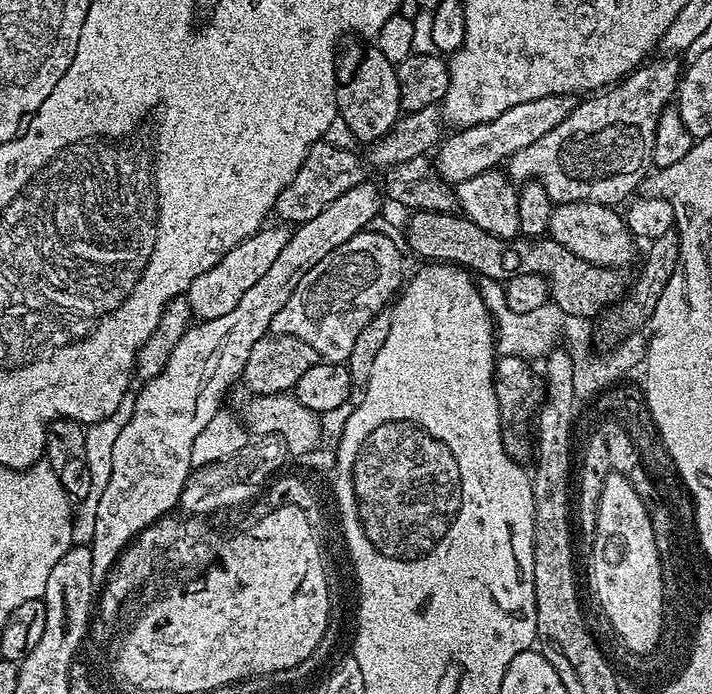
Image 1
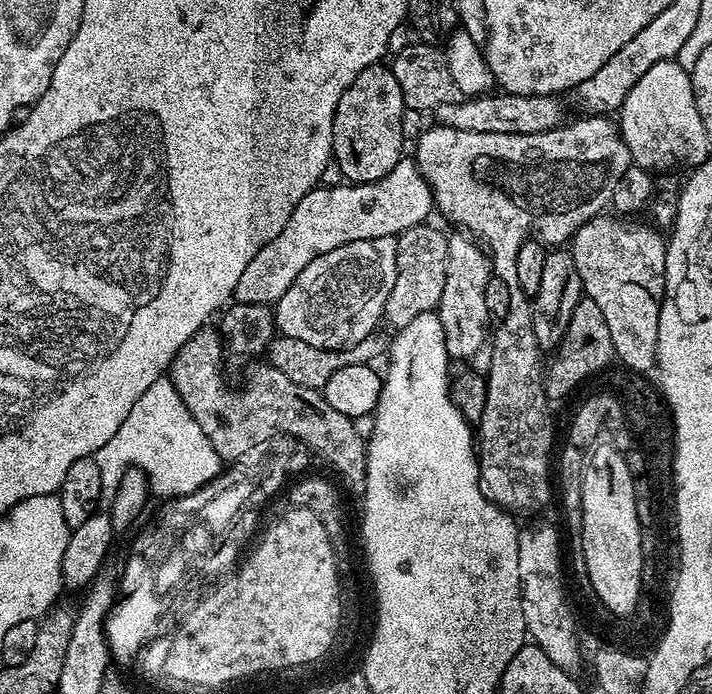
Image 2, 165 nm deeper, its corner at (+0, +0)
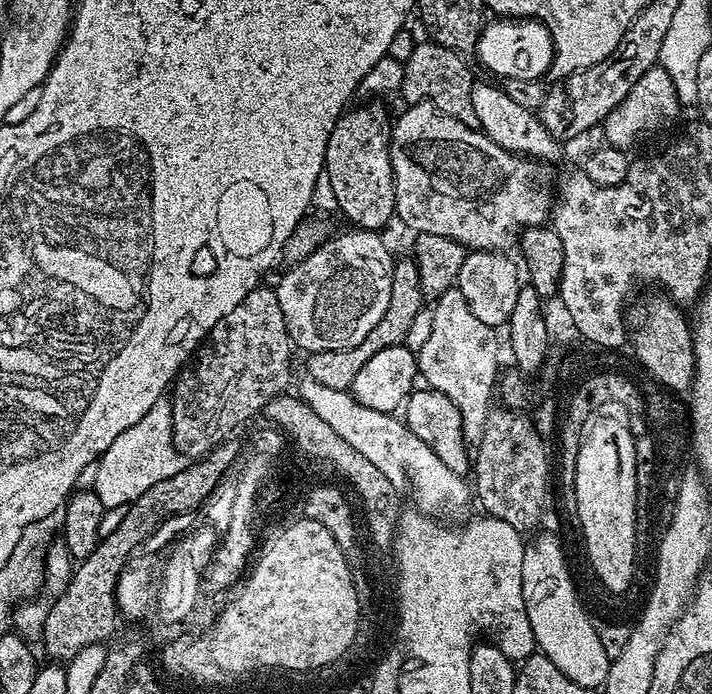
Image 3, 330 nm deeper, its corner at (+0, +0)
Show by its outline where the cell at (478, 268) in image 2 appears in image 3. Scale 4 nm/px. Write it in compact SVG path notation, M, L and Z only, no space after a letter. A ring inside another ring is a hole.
M453 286L450 290L446 290L440 297L434 301L434 307L431 309L432 325L430 326L430 338L426 338L426 342L418 349L418 372L422 377L423 383L431 388L433 392L441 392L446 394L446 398L450 398L450 402L454 402L454 406L458 406L458 414L462 414L462 430L464 431L465 441L469 445L476 446L482 438L483 428L486 426L487 416L490 411L492 403L492 396L494 400L494 393L498 388L498 373L501 371L502 363L500 364L500 348L502 352L502 344L496 341L498 335L497 329L486 326L486 322L482 322L470 310L470 306L466 306L466 298L462 298L459 288Z

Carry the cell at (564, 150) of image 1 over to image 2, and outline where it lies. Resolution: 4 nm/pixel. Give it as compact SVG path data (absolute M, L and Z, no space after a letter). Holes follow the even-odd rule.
M588 114L584 120L576 120L573 124L563 123L559 127L548 129L538 134L474 134L470 130L454 130L450 126L431 126L416 140L416 153L414 159L420 172L428 180L432 188L432 202L437 213L441 212L450 223L459 226L465 233L471 234L486 249L488 258L492 262L492 275L497 280L506 282L507 293L510 294L510 304L507 312L500 318L501 324L497 329L493 329L490 345L490 360L488 362L488 372L486 371L485 380L487 382L486 405L483 406L482 418L478 425L478 435L476 446L478 449L479 462L479 488L483 496L493 504L499 505L504 511L519 516L526 514L532 516L539 513L550 500L550 478L552 482L552 460L550 464L550 454L554 442L554 426L548 416L550 402L543 388L544 364L540 356L542 349L536 342L534 327L532 326L532 304L531 297L528 297L519 285L518 279L518 250L528 239L535 238L545 246L564 246L571 241L572 236L588 220L593 220L595 216L601 215L611 205L614 186L618 186L618 178L628 168L633 167L632 155L626 146L626 142L620 136L620 129L615 119L609 118L604 114Z

